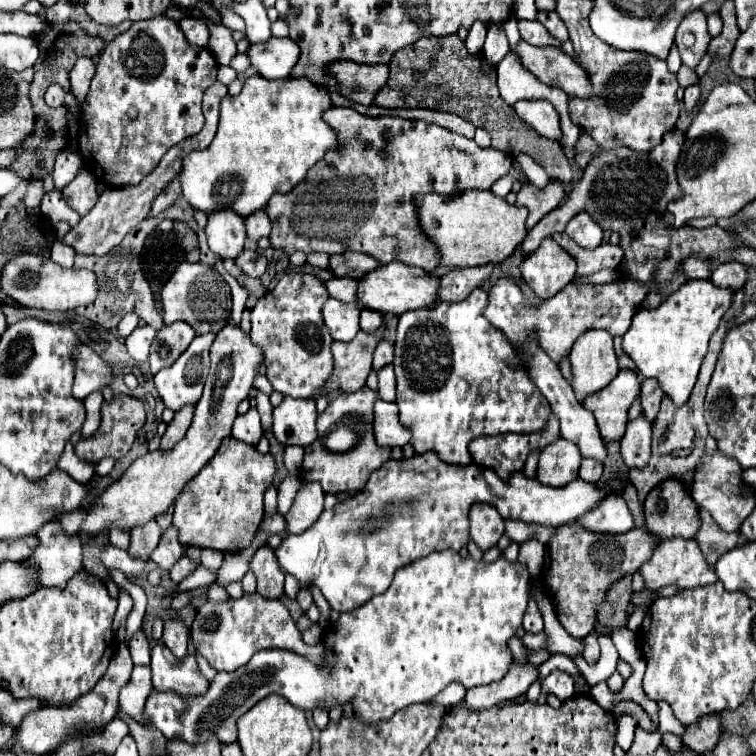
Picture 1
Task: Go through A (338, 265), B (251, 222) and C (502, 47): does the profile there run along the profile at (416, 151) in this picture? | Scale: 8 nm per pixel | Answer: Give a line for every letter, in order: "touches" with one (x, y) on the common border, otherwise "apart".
A: touches (360, 252)
B: touches (270, 220)
C: apart

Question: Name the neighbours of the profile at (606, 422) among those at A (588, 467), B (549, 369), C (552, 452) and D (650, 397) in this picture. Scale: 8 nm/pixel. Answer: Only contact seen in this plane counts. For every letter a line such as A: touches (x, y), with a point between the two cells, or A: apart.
A: apart
B: touches (595, 422)
C: apart
D: touches (640, 388)

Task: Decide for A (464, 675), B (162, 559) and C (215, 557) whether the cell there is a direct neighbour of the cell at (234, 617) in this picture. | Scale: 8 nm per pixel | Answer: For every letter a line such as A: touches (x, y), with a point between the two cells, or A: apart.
A: touches (269, 648)
B: apart
C: apart

